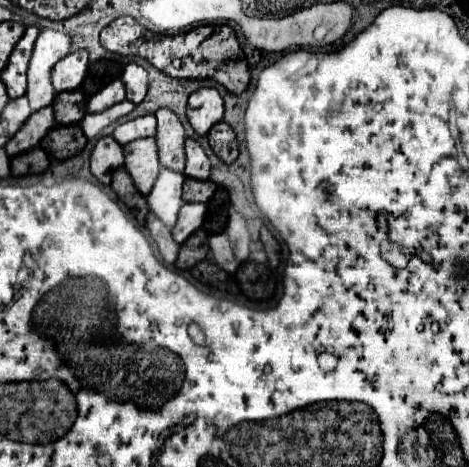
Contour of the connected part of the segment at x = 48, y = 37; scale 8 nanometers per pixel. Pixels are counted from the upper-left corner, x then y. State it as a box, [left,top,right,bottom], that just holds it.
[28,29,70,111]

